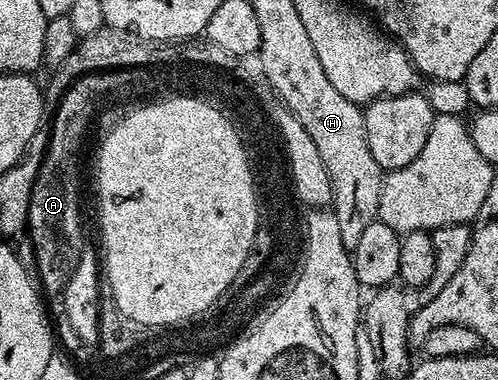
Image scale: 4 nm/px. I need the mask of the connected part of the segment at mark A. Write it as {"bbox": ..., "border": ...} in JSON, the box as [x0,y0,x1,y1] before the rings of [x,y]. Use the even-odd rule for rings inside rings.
{"bbox":[26,74,122,349],"border":[[[87,74],[76,88],[69,88],[62,94],[52,113],[52,130],[47,130],[46,133],[48,146],[38,167],[38,175],[34,179],[34,191],[30,191],[26,237],[32,240],[32,253],[36,256],[34,273],[50,310],[55,336],[59,344],[61,341],[68,349],[80,349],[82,344],[70,327],[69,316],[63,306],[63,293],[81,253],[86,248],[84,229],[80,226],[82,170],[76,166],[76,141],[80,141],[80,133],[84,133],[84,121],[88,121],[88,113],[96,109],[96,101],[100,101],[99,96],[108,93],[108,89],[116,89],[116,81],[121,79],[122,76],[93,78]],[[72,181],[79,186],[72,189]]]}

